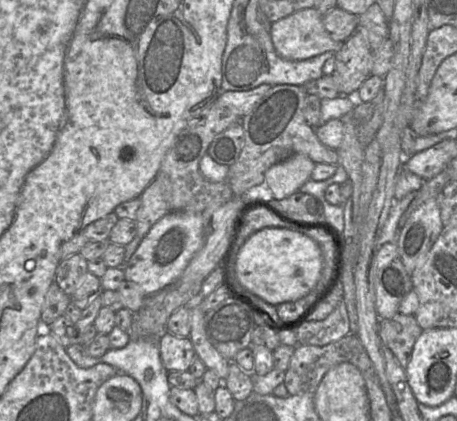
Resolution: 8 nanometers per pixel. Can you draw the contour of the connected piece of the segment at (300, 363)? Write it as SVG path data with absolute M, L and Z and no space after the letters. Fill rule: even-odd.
M349 334L325 346L297 344L290 359L283 385L289 395L314 395L325 374L334 366L345 362L355 365L363 374L376 374L366 350L354 334Z

